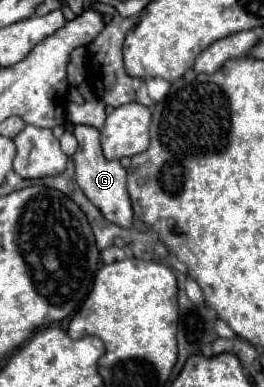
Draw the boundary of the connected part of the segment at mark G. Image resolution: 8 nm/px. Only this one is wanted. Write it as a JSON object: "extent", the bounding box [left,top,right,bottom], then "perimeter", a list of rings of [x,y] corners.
{"extent":[74,124,132,226],"perimeter":[[[76,124],[74,136],[78,140],[78,150],[74,154],[74,166],[76,166],[76,182],[82,188],[82,192],[106,214],[106,218],[120,226],[132,226],[132,206],[126,192],[126,170],[120,164],[120,160],[108,160],[102,154],[100,148],[100,132],[94,126]]]}

